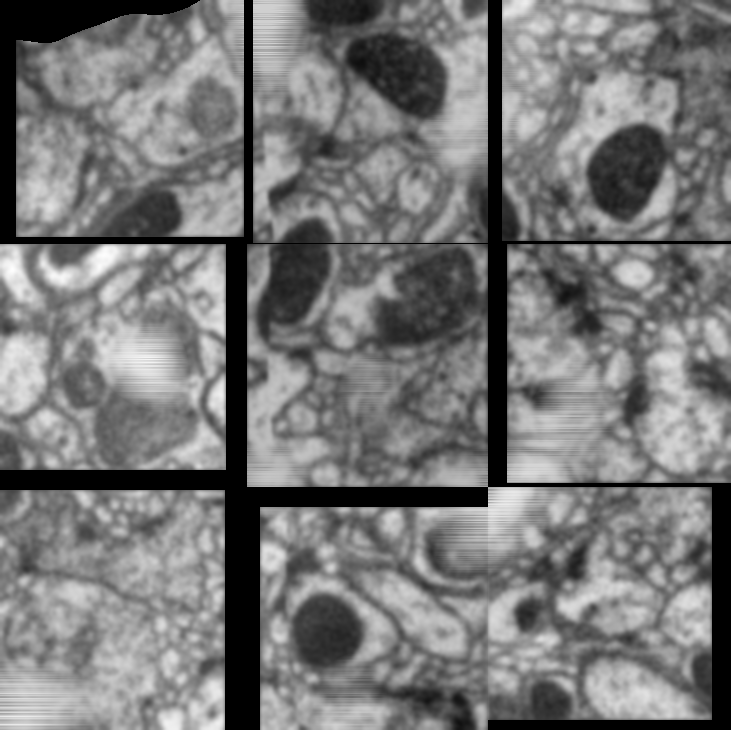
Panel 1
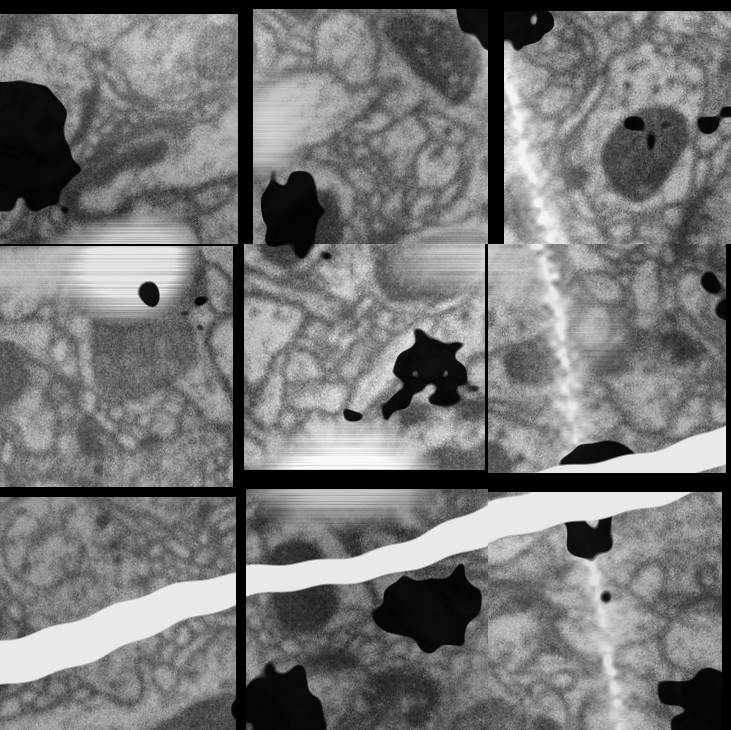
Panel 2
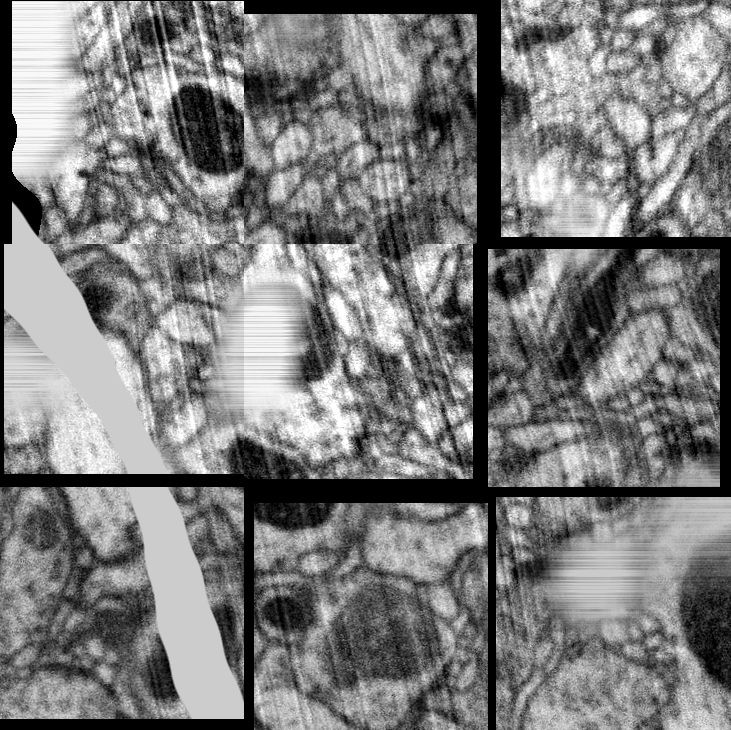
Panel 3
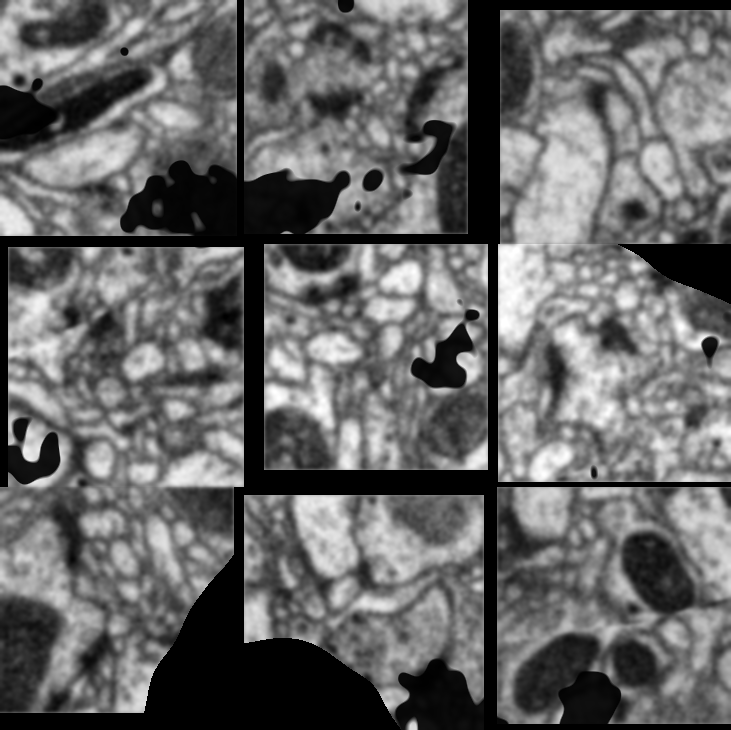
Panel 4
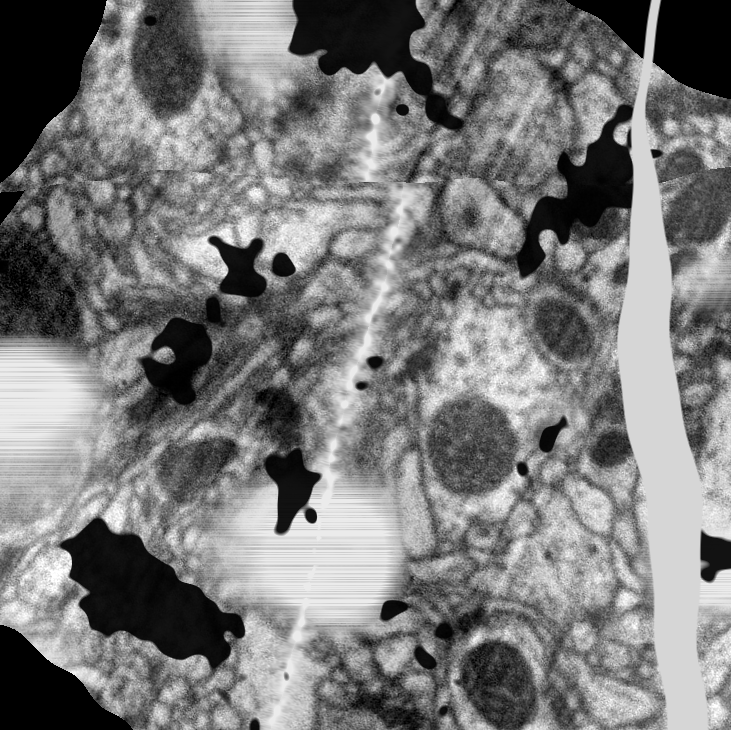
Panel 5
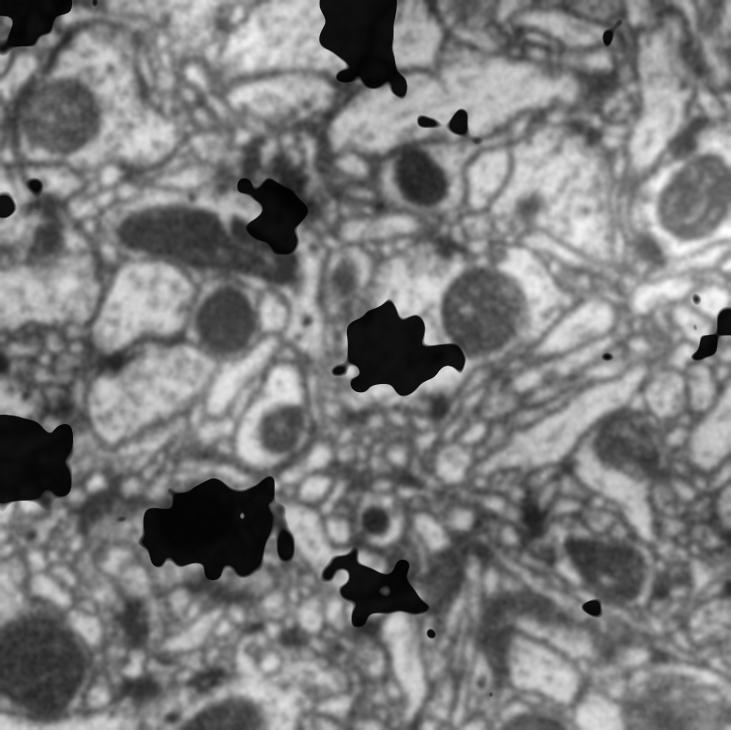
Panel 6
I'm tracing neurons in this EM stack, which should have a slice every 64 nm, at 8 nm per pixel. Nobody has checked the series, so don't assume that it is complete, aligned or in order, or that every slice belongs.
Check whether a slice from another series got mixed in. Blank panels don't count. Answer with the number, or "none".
none

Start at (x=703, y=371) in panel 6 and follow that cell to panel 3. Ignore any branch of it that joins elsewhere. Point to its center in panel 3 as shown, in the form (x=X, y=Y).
(x=350, y=164)

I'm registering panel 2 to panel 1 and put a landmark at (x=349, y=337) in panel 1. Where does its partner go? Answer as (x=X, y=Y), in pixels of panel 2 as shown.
(x=348, y=284)

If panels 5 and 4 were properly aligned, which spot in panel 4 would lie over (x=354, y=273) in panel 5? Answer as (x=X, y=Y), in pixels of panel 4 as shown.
(x=156, y=440)

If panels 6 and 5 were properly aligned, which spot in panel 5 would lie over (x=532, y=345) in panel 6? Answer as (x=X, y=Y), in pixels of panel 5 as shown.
(x=418, y=479)

